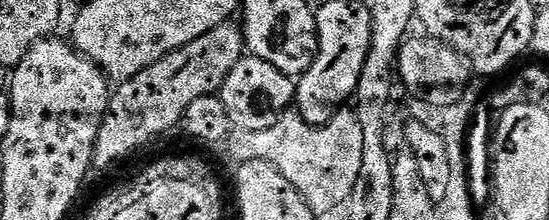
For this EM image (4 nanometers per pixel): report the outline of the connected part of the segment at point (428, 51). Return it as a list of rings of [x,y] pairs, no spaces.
[[[414,34],[403,42],[398,51],[396,76],[401,87],[403,84],[408,91],[415,92],[424,103],[431,104],[435,110],[441,110],[464,99],[472,69],[463,56],[443,40],[433,39],[425,34]]]

